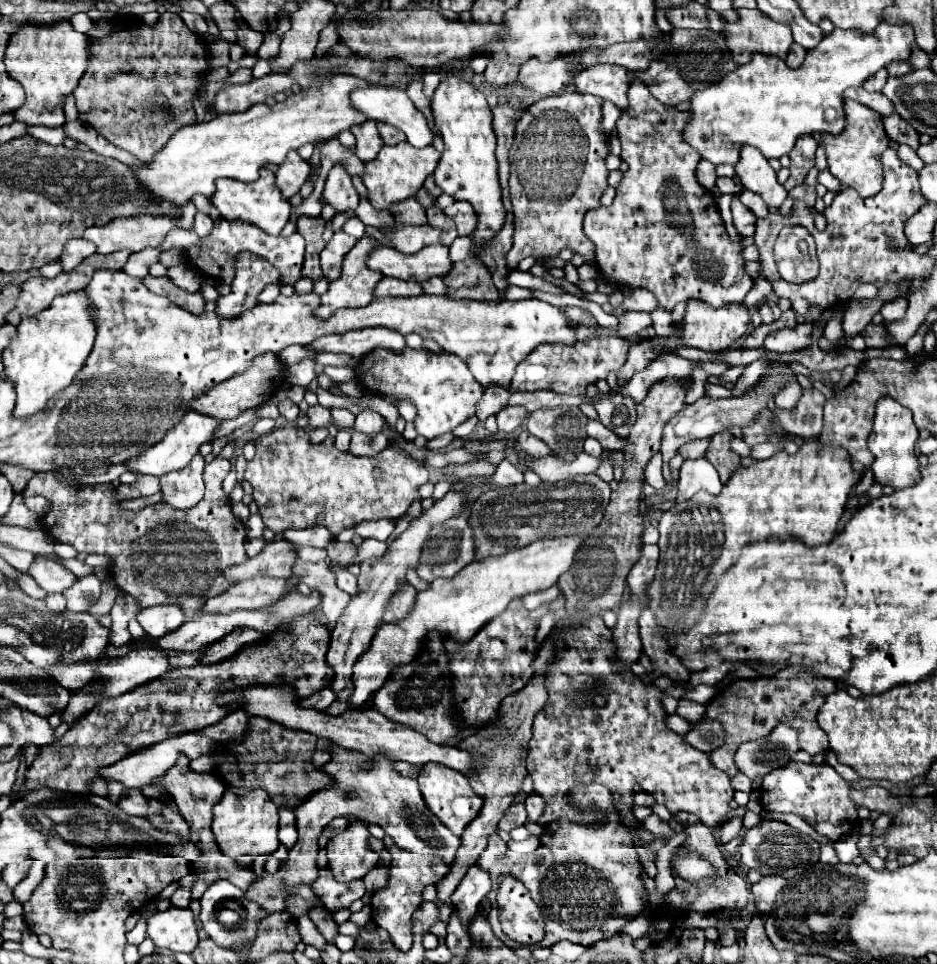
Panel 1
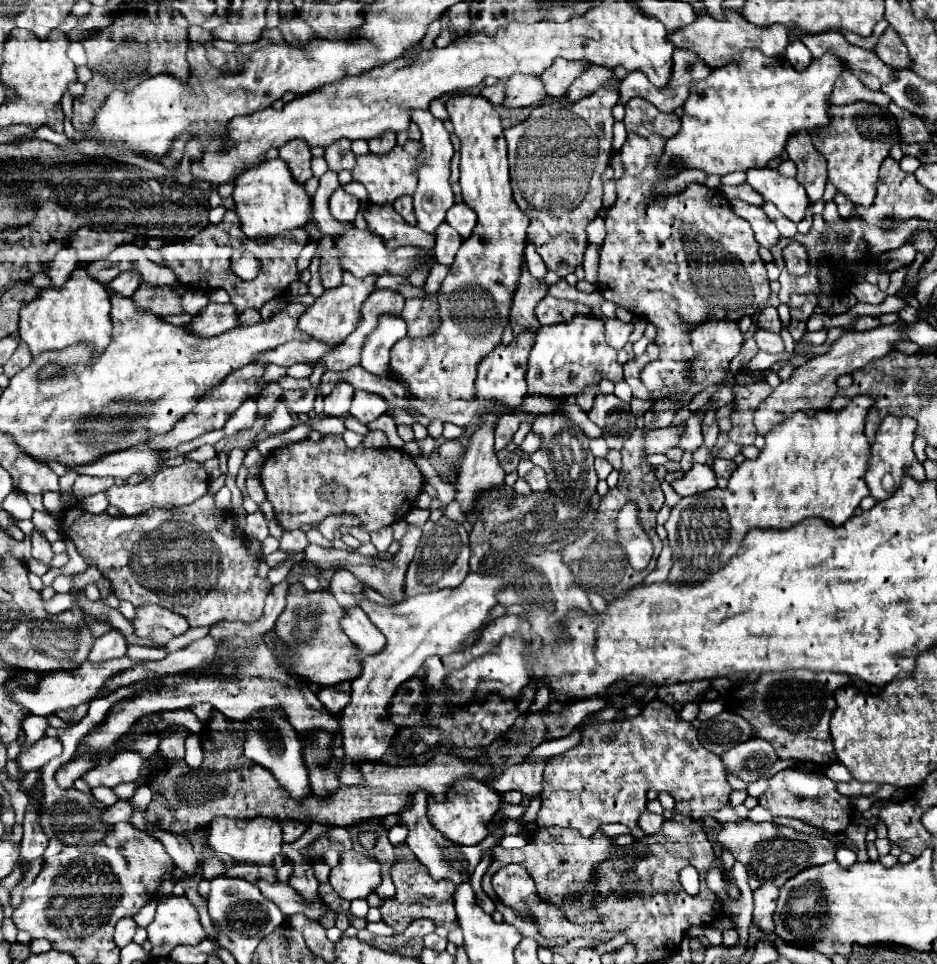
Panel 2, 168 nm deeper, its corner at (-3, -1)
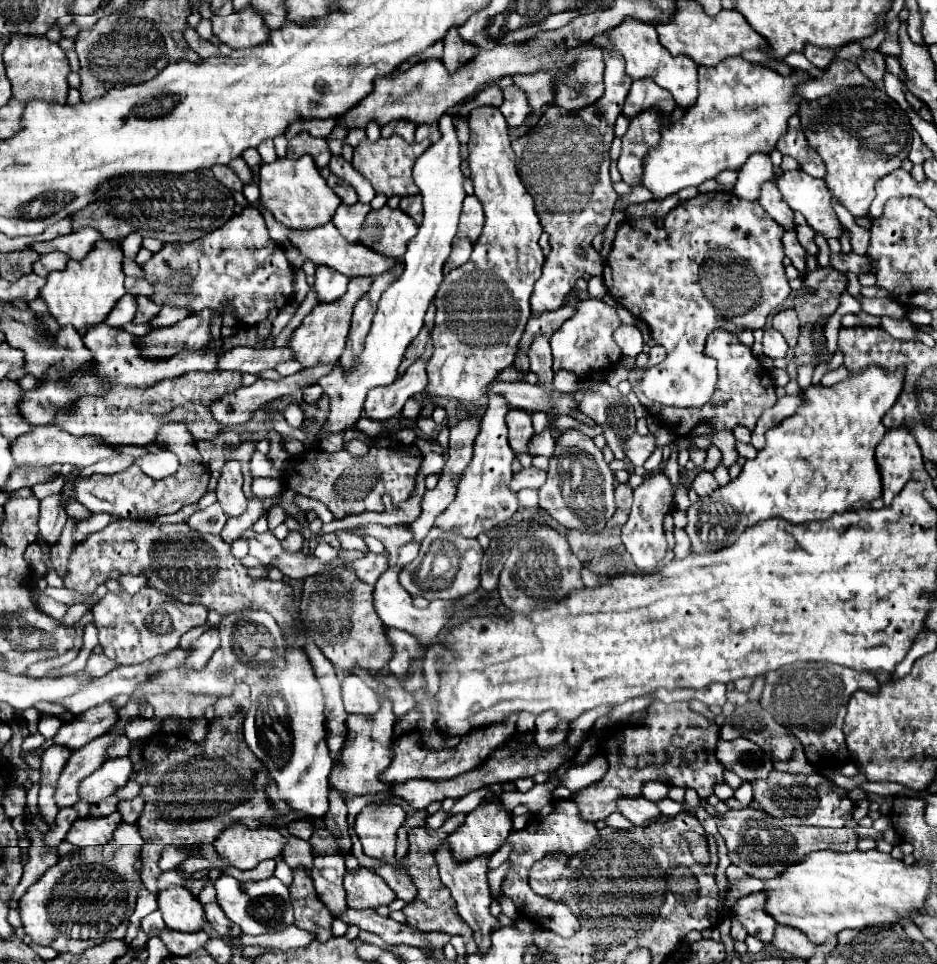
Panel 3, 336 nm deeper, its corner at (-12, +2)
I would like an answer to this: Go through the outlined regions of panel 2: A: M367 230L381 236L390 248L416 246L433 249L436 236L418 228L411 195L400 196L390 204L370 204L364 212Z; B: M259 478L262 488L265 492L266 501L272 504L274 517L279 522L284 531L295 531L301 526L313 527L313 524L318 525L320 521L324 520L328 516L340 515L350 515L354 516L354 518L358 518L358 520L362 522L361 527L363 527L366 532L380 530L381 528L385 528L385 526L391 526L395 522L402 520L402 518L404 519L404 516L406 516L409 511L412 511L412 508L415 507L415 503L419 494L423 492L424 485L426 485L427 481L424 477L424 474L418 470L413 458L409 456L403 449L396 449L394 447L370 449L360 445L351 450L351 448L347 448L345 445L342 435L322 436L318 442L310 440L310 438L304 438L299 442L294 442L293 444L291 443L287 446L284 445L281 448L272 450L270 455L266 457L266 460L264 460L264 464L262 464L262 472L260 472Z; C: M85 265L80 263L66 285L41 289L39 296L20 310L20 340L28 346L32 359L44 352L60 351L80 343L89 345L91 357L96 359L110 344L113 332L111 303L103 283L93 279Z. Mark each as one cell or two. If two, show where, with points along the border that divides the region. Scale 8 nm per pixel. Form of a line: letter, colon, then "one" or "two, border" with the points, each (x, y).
A: two, border (393, 205), (392, 207), (411, 225), (416, 225)
B: one
C: one

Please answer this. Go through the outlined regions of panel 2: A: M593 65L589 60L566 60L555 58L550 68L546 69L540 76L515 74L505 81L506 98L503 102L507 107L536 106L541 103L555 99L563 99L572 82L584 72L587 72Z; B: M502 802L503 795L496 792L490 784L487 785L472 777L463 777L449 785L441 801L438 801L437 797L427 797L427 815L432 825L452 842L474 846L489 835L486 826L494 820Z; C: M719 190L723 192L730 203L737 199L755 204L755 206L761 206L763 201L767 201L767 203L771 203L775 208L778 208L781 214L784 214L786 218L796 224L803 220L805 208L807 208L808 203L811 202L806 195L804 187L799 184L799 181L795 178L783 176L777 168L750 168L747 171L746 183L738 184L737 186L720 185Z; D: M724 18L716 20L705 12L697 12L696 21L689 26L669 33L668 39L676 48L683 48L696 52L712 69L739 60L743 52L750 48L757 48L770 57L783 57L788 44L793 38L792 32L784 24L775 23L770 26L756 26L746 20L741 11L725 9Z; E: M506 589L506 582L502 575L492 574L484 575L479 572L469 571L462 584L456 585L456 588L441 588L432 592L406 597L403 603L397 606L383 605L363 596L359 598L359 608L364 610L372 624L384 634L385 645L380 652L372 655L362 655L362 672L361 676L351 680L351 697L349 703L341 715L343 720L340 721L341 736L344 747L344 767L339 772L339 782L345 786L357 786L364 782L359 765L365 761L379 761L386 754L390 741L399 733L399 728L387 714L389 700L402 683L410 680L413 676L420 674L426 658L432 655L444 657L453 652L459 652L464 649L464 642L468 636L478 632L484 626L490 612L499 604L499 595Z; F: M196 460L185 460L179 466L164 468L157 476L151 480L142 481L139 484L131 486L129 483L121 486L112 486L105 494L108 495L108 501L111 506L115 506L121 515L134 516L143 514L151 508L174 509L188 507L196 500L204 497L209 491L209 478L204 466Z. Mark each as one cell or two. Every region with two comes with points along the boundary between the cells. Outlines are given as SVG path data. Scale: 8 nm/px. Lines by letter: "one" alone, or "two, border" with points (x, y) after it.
A: two, border (540, 76), (544, 91), (552, 99)
B: one
C: two, border (746, 183), (753, 187), (763, 200)
D: one
E: one
F: one

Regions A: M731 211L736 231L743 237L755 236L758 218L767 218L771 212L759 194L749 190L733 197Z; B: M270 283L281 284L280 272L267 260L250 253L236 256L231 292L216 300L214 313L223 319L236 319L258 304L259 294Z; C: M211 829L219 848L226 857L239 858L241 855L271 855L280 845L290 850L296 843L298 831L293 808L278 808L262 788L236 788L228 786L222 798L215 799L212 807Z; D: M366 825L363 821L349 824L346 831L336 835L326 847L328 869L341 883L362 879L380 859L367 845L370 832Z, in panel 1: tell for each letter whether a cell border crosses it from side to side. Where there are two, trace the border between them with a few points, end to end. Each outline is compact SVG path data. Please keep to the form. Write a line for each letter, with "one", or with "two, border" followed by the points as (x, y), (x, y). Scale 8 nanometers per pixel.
A: two, border (738, 197), (748, 208), (758, 217)
B: one
C: two, border (278, 808), (277, 837), (280, 844)
D: one

